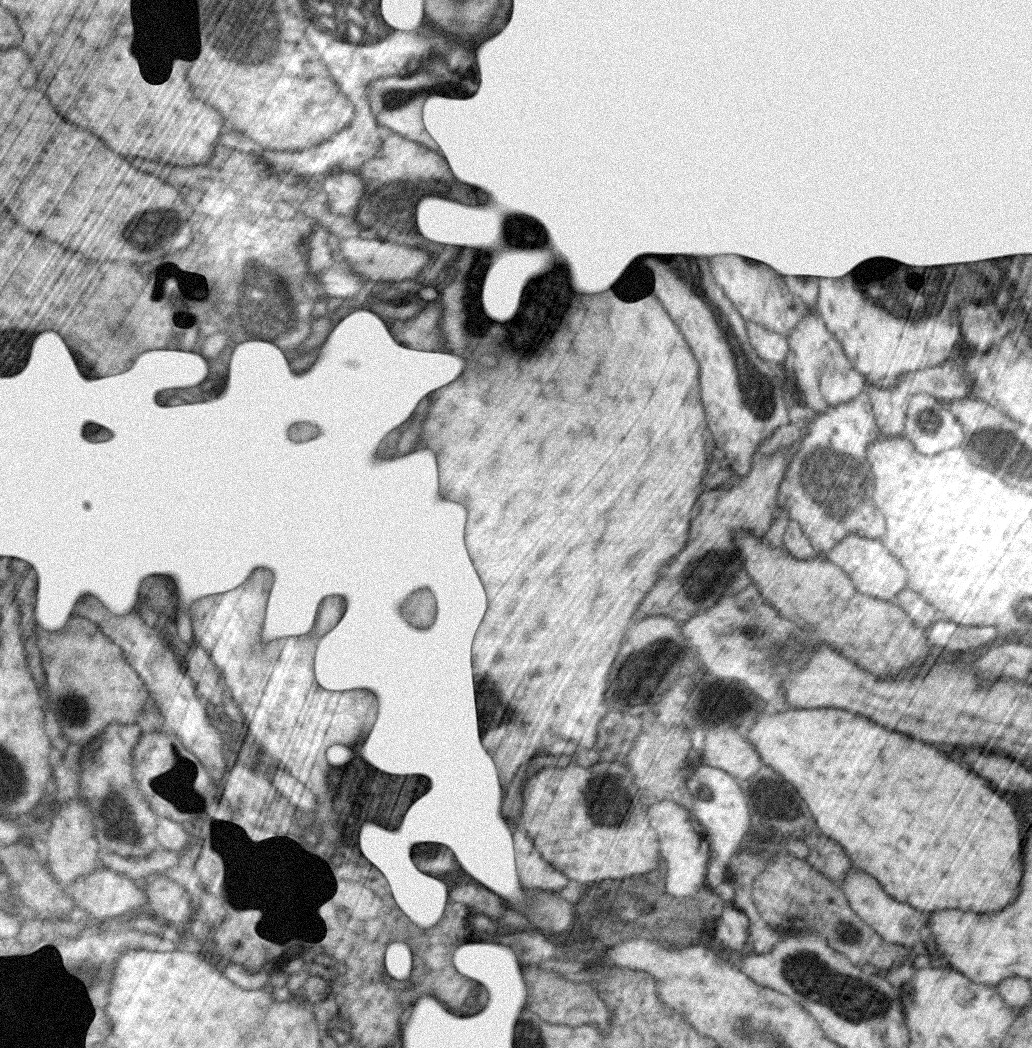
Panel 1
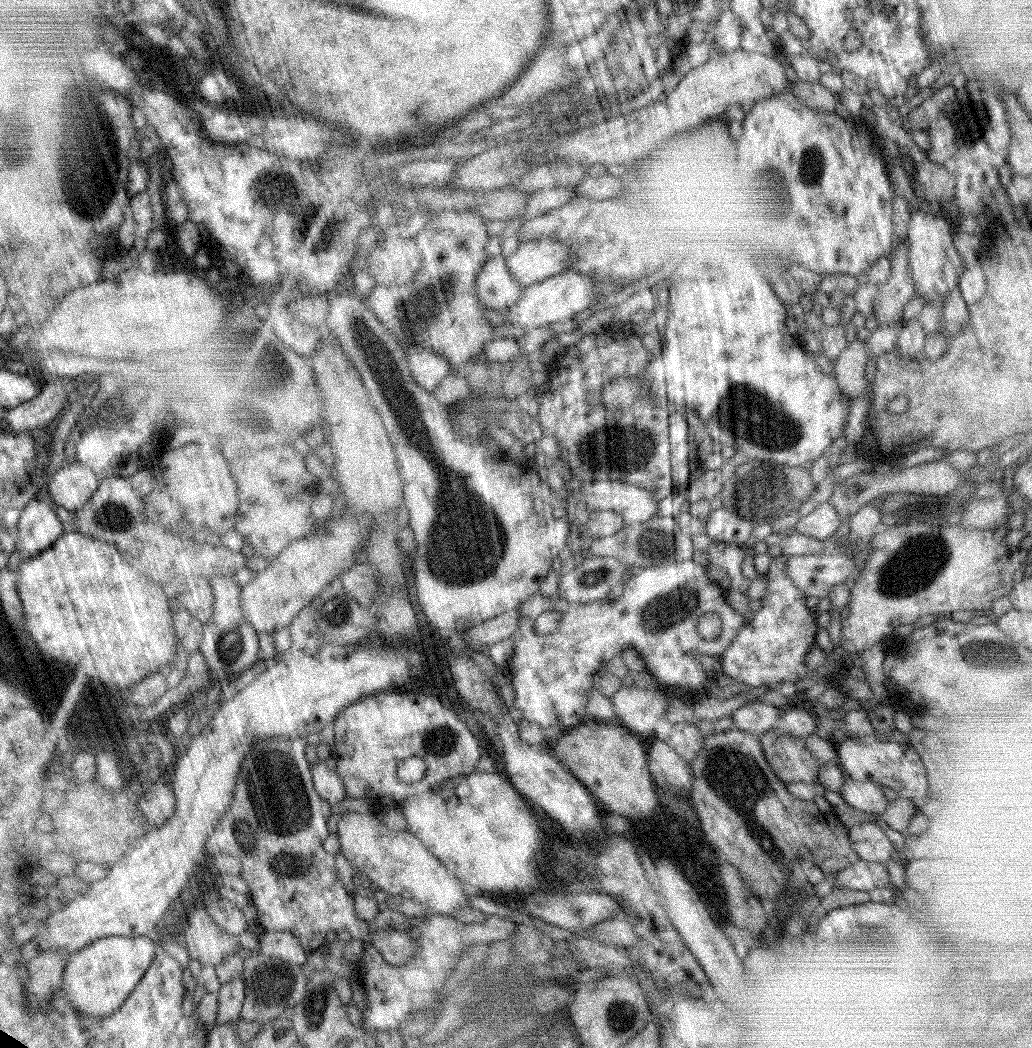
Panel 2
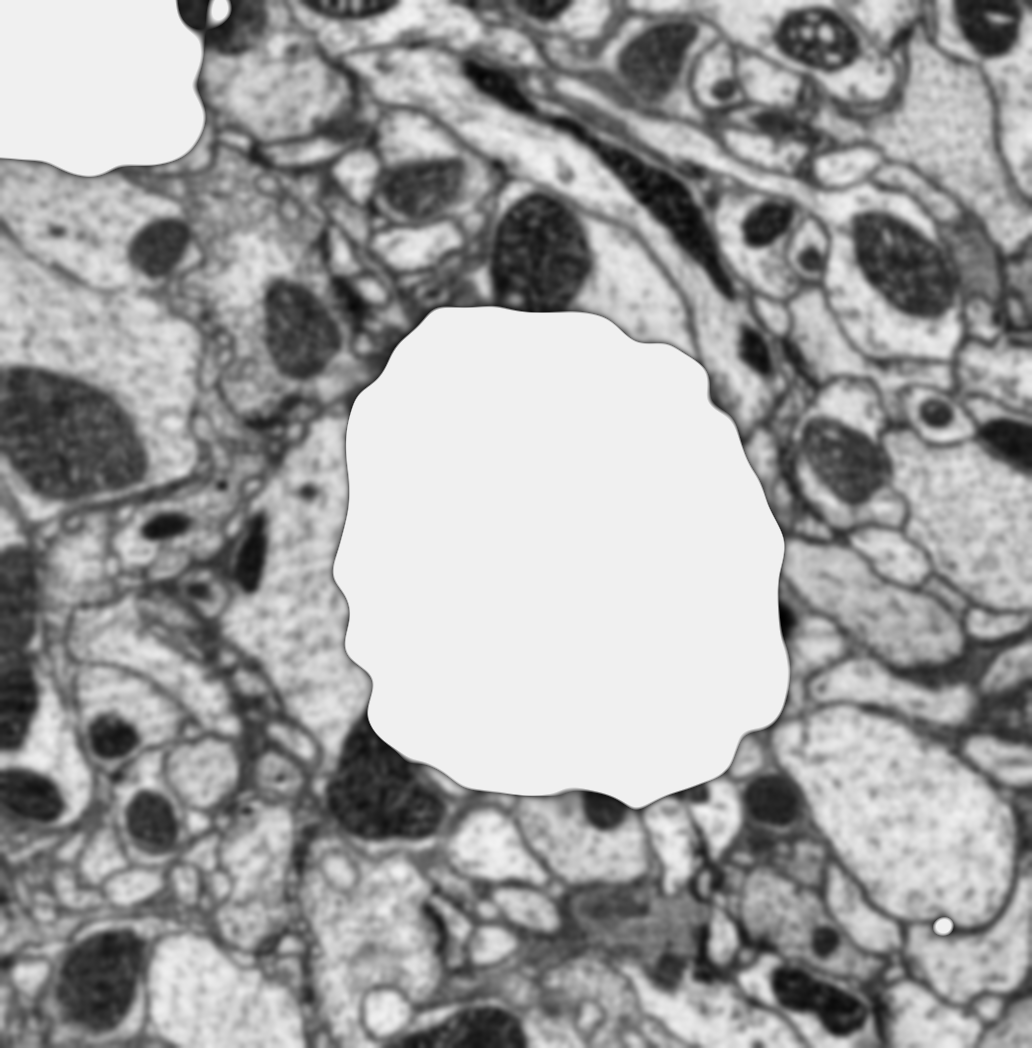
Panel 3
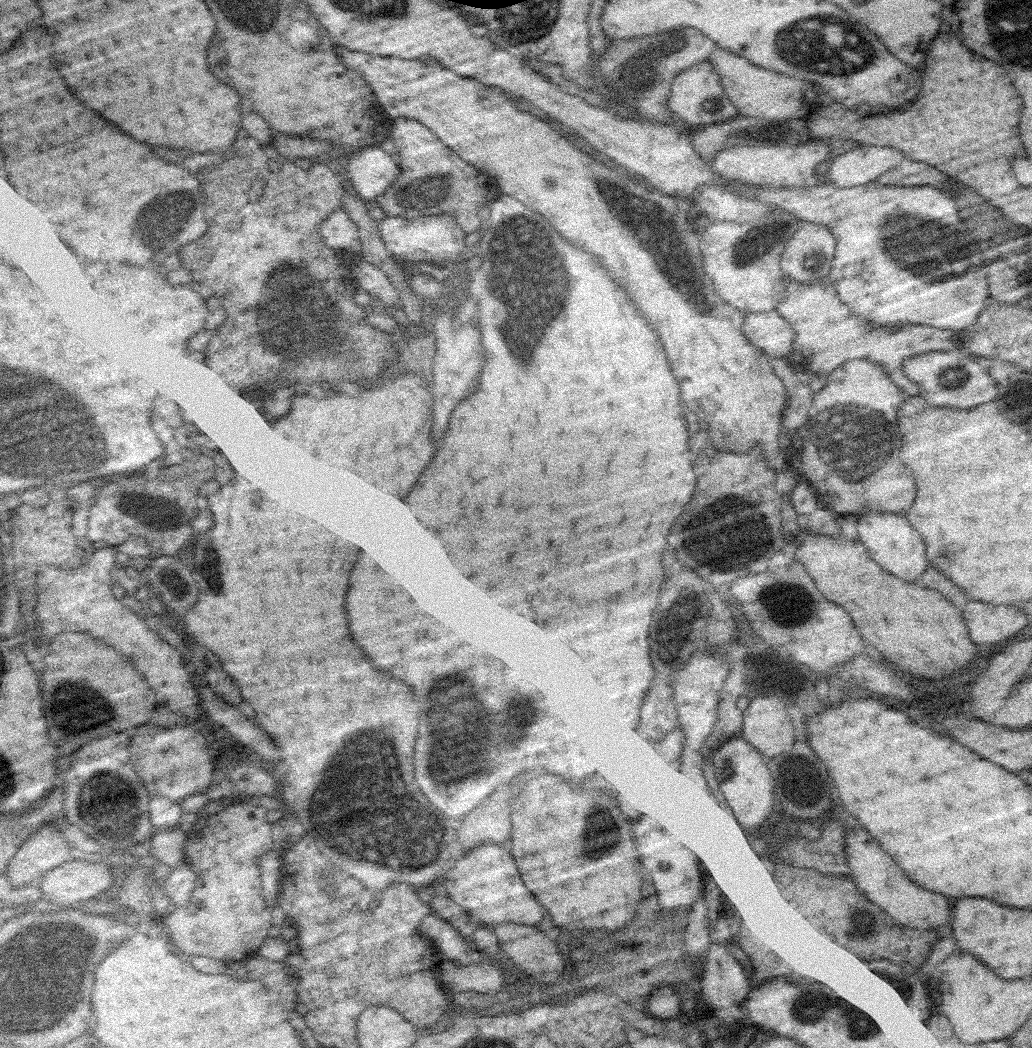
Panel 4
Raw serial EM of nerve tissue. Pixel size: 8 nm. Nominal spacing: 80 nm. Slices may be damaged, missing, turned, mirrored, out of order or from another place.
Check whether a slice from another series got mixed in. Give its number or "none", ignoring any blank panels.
2

